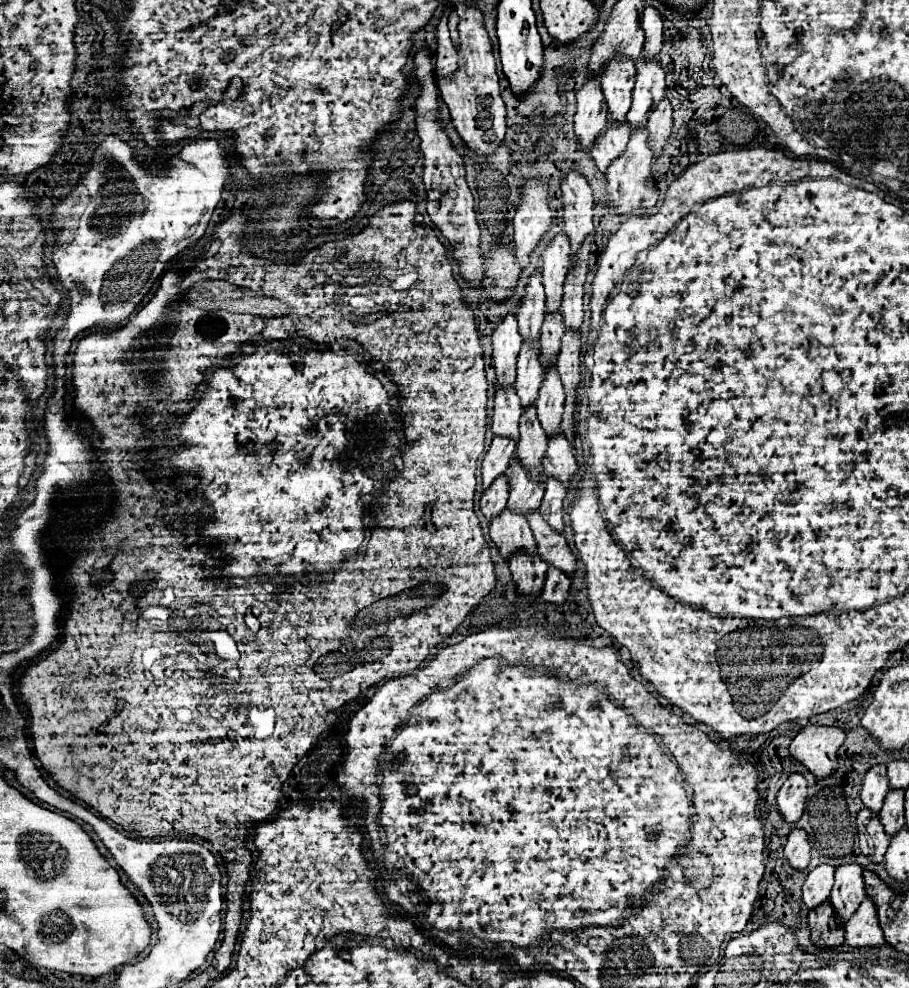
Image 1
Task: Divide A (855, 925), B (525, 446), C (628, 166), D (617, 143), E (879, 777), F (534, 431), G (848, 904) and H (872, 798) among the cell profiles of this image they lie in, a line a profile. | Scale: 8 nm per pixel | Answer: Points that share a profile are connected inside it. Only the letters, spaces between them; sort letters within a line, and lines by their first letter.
A
B F
C
D
E H
G

